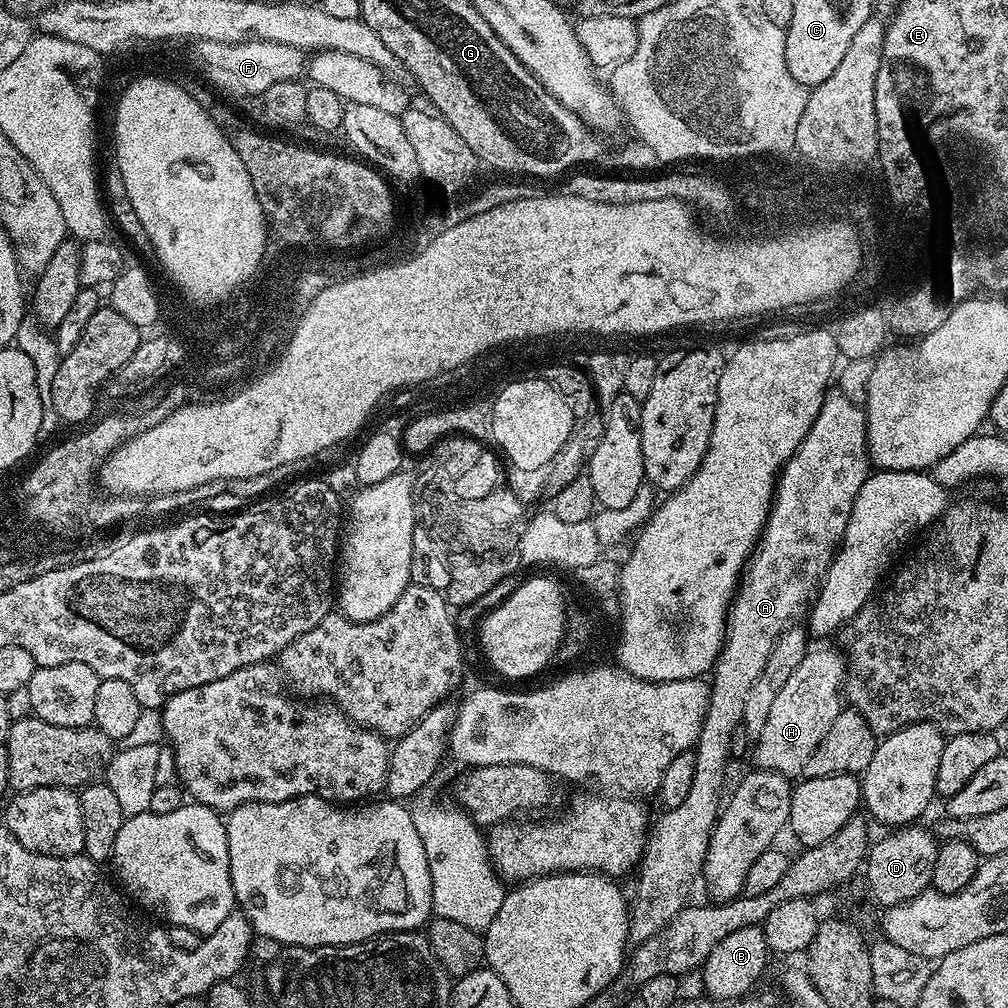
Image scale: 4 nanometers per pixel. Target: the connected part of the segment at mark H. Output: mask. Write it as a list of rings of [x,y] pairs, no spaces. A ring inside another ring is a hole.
[[[832,648],[810,650],[802,658],[798,670],[786,678],[786,686],[778,690],[778,699],[770,709],[770,718],[755,737],[756,768],[765,768],[789,778],[804,776],[806,762],[810,762],[818,742],[826,738],[826,730],[834,726],[842,707],[842,689],[846,660]]]

